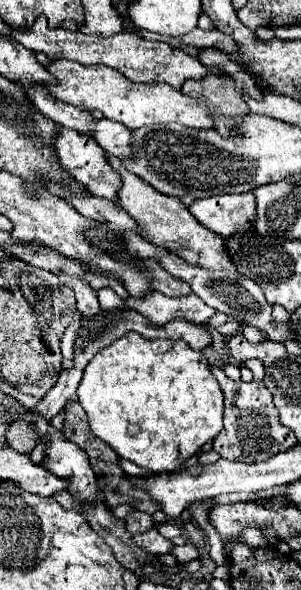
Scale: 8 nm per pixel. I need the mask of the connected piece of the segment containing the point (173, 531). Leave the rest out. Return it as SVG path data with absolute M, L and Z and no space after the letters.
M173 520L159 524L159 526L157 526L157 530L159 530L159 534L161 534L161 536L165 536L167 540L171 540L171 538L175 538L175 536L181 536L181 534L183 534L183 528L181 528L177 522L173 522Z

